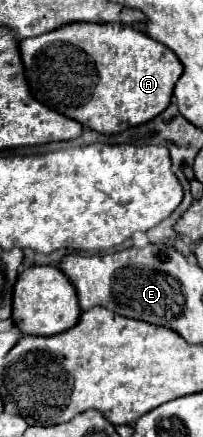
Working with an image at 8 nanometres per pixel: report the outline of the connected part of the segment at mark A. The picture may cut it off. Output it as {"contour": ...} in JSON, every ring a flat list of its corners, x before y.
{"contour":[[66,24,60,30,20,40,20,54,32,96,38,102,102,134,120,134,162,114,168,108,172,90,184,70,182,62,170,48,134,26,120,28,120,24]]}

